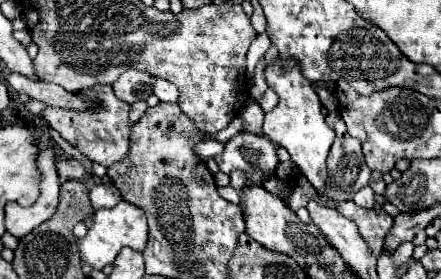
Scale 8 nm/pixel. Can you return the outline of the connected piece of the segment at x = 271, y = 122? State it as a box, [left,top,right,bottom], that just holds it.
[262,61,336,197]

